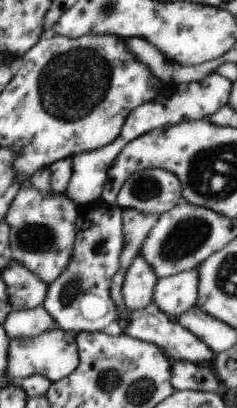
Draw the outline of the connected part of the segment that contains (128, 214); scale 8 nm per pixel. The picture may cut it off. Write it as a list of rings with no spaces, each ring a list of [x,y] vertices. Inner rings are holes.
[[[123,209],[121,213],[121,221],[123,221],[123,251],[119,255],[119,267],[115,271],[115,275],[111,277],[111,299],[113,303],[117,305],[117,319],[121,319],[123,311],[127,309],[125,307],[125,301],[123,301],[123,295],[121,295],[121,287],[123,287],[123,281],[125,281],[125,273],[129,269],[129,265],[135,261],[135,257],[141,253],[141,247],[145,243],[145,237],[149,235],[149,231],[155,227],[159,215],[143,215],[143,213],[137,213],[137,211],[131,211],[131,209]]]

